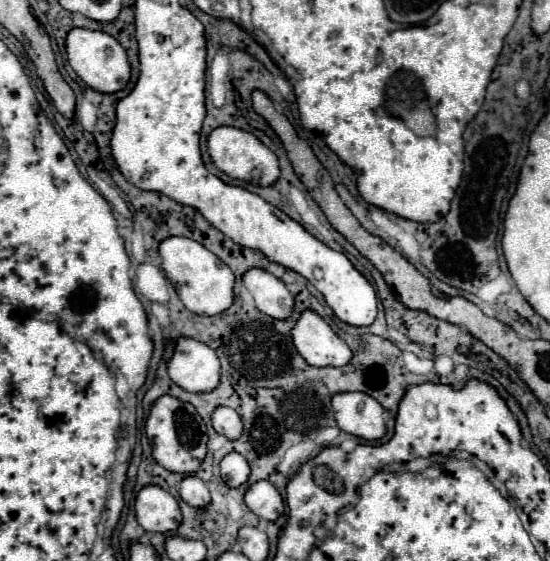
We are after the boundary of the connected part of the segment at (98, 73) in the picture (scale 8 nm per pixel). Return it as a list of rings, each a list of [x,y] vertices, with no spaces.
[[[72,28],[66,36],[66,52],[72,70],[94,90],[100,92],[118,92],[130,80],[130,64],[126,58],[126,50],[106,32],[88,30],[88,28]]]

